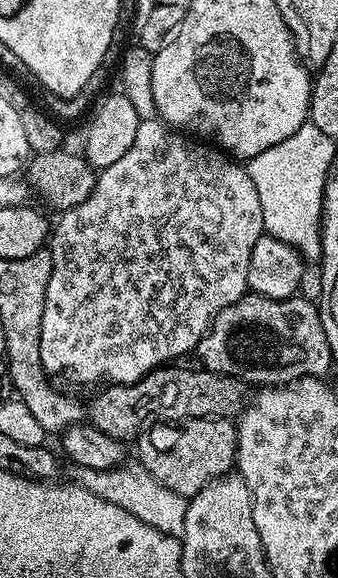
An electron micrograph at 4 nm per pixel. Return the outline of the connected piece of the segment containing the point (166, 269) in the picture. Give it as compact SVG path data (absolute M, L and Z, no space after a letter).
M157 118L139 124L131 148L127 148L127 152L122 158L115 160L115 164L98 173L91 196L87 196L83 204L75 204L75 208L60 211L58 218L61 219L52 227L51 237L47 243L53 267L51 280L47 280L43 324L39 332L41 363L46 375L49 376L66 374L77 382L102 381L101 383L118 386L135 384L144 374L150 374L157 367L174 360L184 359L181 358L184 354L192 355L196 351L199 340L209 331L213 317L223 308L238 302L249 290L247 268L251 268L251 248L255 248L255 240L259 240L265 233L263 208L259 208L259 192L255 184L251 184L248 169L240 161L226 156L220 149L204 141L194 140Z

